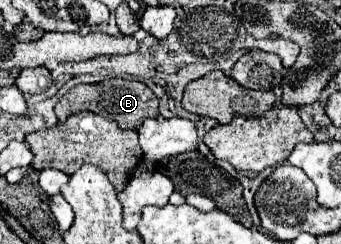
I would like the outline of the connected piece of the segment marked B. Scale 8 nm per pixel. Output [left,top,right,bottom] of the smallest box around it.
[56,79,158,129]

